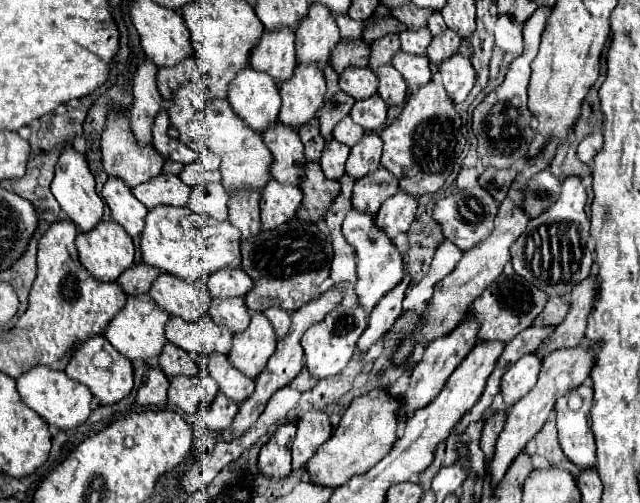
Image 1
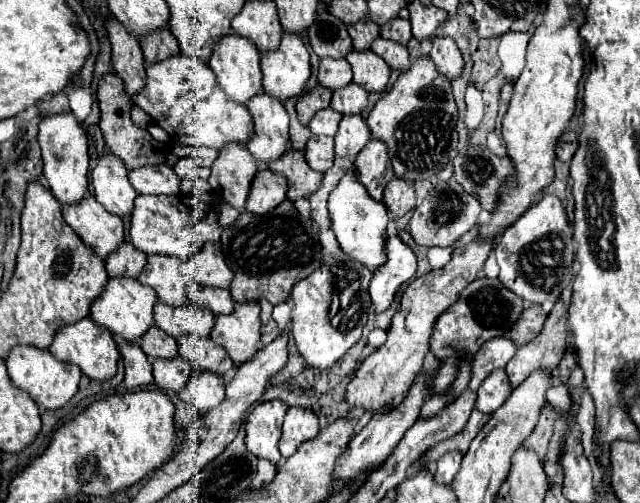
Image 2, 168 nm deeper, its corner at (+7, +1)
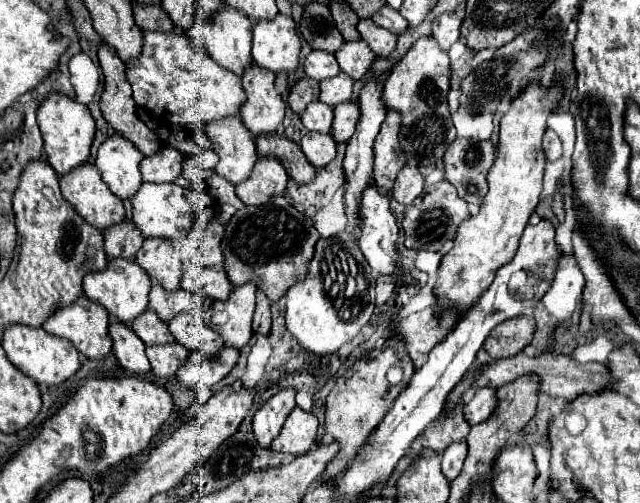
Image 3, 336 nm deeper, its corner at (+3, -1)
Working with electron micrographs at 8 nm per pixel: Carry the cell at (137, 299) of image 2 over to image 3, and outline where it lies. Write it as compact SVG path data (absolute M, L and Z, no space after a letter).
M123 257L107 259L107 267L103 271L91 271L83 277L83 293L91 301L103 305L109 311L111 319L121 321L125 325L131 325L137 315L147 311L149 289L151 289L149 275L135 261L129 261Z

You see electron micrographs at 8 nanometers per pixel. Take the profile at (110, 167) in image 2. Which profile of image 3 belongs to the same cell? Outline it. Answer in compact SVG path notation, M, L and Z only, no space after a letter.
M115 133L99 147L95 165L99 167L103 181L119 199L129 199L141 185L139 161L143 153L123 135Z

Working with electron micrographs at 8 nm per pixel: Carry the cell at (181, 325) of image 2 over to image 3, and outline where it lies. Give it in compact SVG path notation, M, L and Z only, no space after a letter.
M153 281L153 287L149 291L149 309L155 311L159 315L159 319L163 319L165 323L171 321L177 313L181 311L189 311L201 305L193 303L193 295L189 291L183 291L181 287L175 291L165 291L159 283Z

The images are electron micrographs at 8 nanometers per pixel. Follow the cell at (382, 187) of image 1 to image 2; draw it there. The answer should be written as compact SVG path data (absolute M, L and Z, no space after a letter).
M373 139L355 159L353 163L355 179L367 189L371 199L381 201L383 189L393 179L393 167L387 157L387 147Z

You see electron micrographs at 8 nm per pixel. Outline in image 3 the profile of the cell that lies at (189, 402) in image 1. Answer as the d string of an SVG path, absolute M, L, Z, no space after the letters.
M167 343L167 345L147 345L145 349L147 359L151 363L151 371L157 377L173 377L177 367L185 363L187 349L179 343Z

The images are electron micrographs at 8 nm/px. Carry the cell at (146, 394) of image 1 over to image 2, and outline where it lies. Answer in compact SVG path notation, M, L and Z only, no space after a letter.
M125 343L121 347L125 363L125 387L127 391L137 391L153 385L153 367L139 345Z

